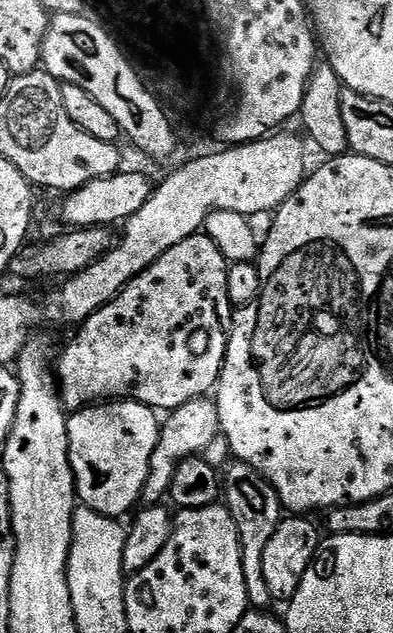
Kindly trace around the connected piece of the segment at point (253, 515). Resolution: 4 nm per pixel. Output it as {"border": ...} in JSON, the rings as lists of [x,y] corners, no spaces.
{"border":[[[233,460],[230,463],[230,466],[223,470],[223,505],[231,512],[235,528],[239,532],[243,552],[243,576],[247,584],[250,607],[265,608],[270,605],[271,599],[267,592],[267,580],[263,580],[263,548],[267,548],[271,532],[275,532],[281,522],[283,507],[268,478],[264,478],[246,462]]]}

